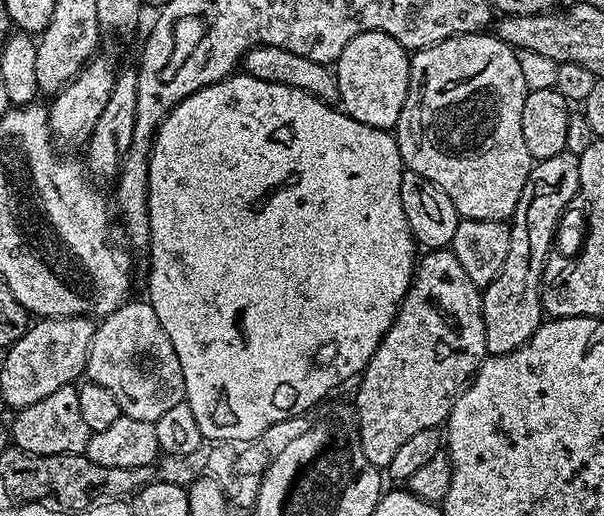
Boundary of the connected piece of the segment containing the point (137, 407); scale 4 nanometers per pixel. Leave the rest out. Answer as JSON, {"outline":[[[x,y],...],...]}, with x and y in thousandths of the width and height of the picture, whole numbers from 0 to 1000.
{"outline":[[[209,581],[197,599],[159,626],[141,725],[146,738],[184,758],[184,767],[197,775],[197,791],[205,808],[257,820],[263,814],[263,806],[270,806],[270,798],[278,798],[283,791],[290,791],[290,783],[306,777],[303,713],[296,713],[296,690],[290,690],[290,674],[283,674],[283,659],[276,643],[270,643],[270,628],[263,628],[257,597],[245,581],[220,583]]]}

